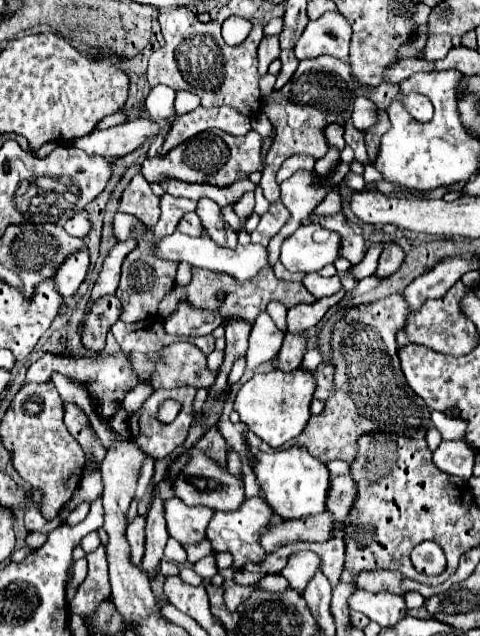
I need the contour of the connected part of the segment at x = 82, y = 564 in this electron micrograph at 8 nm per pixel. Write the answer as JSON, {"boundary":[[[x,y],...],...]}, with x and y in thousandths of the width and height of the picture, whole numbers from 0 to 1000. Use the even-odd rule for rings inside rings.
{"boundary":[[[163,879],[163,882],[154,885],[154,907],[150,907],[150,914],[146,914],[142,926],[138,926],[138,936],[142,936],[142,942],[154,942],[154,936],[158,936],[158,926],[163,926],[163,923],[167,923],[167,917],[179,910],[179,901],[183,901],[179,879]]]}

